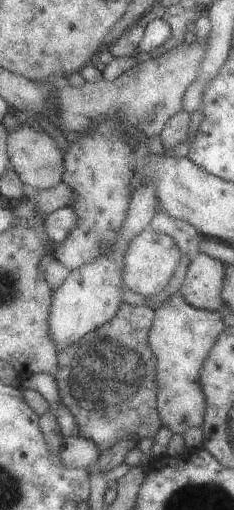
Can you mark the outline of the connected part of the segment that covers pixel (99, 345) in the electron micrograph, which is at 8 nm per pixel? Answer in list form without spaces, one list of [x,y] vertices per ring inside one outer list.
[[[122,303],[119,313],[110,322],[85,334],[58,354],[58,374],[55,380],[59,398],[76,419],[78,436],[95,442],[101,452],[128,435],[135,435],[139,441],[155,436],[162,427],[156,408],[156,357],[148,342],[153,318],[154,310],[147,305],[130,306]]]

